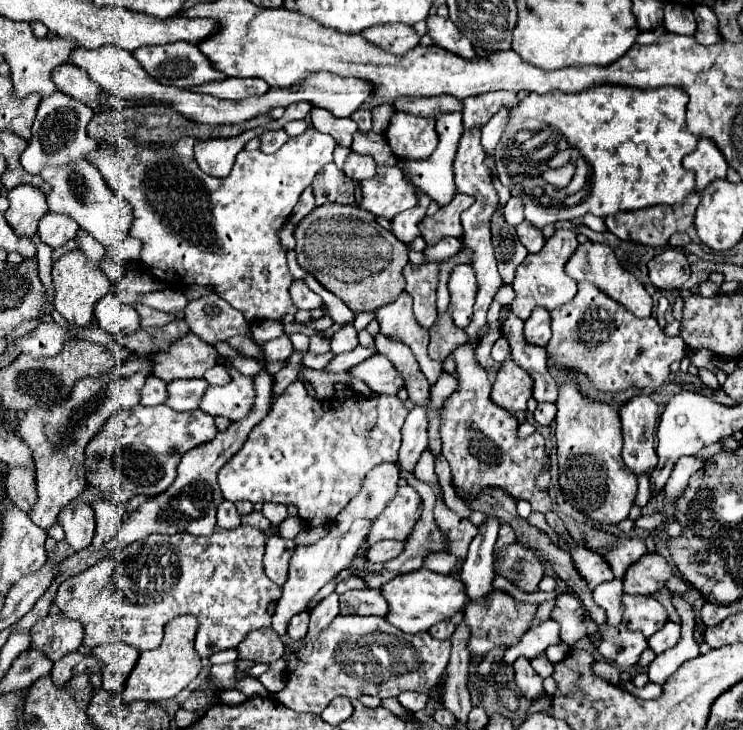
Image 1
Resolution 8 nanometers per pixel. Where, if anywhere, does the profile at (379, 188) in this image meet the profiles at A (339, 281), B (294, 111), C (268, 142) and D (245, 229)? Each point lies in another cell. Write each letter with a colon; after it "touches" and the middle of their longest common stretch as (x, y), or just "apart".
A: touches (367, 210)
B: apart
C: apart
D: apart

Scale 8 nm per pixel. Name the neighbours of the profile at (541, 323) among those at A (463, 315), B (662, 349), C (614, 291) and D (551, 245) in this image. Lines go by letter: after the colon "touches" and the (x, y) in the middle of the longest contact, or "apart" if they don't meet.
A: apart
B: touches (550, 330)
C: apart
D: touches (534, 308)

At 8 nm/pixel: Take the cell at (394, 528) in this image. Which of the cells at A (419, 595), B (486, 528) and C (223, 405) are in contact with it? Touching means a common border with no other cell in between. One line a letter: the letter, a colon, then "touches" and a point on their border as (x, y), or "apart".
A: apart
B: apart
C: apart

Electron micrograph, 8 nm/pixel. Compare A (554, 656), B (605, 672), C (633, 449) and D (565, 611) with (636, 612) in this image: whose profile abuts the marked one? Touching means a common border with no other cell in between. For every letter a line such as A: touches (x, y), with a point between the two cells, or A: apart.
A: apart
B: apart
C: apart
D: apart

